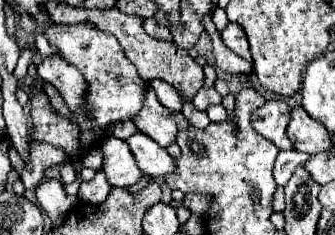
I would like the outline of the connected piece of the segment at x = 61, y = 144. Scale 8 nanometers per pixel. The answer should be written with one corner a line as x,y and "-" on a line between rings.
50,22
44,28
44,36
48,40
50,46
54,46
58,50
58,54
72,66
76,66
86,80
86,94
84,94
84,110
82,112
72,112
70,116
60,116
54,112
48,94
44,90
44,80
36,78
32,84
32,100
30,100
30,118
34,122
32,126
32,140
36,142
48,142
60,150
66,152
68,160
84,160
84,156
94,148
100,146
104,142
104,138
108,136
108,126
114,122
124,122
124,120
132,120
144,106
144,98
148,92
148,80
140,78
136,66
132,66
132,62
126,58
124,50
120,48
118,40
112,38
112,34
104,34
102,30
96,30
88,24
76,24
76,26
64,26
64,24
54,24

